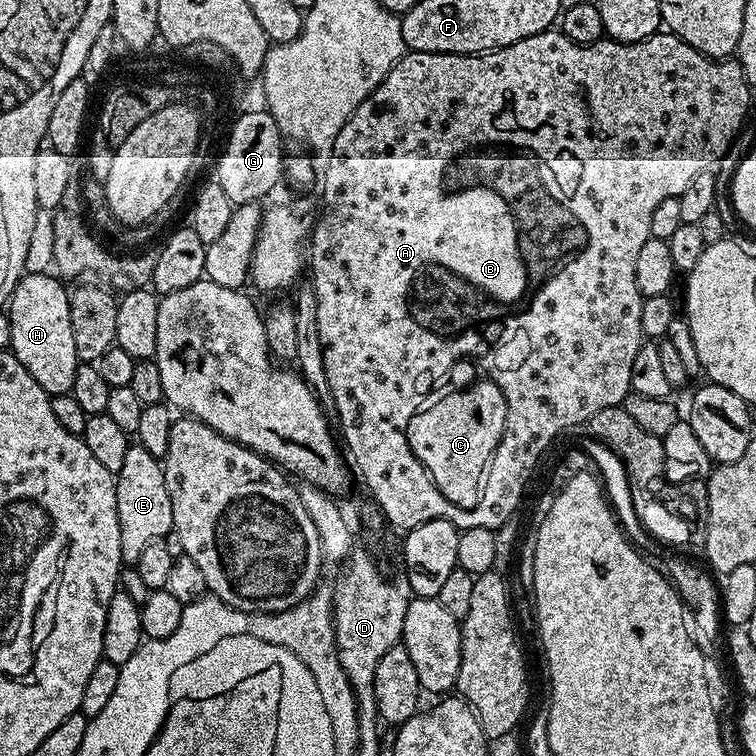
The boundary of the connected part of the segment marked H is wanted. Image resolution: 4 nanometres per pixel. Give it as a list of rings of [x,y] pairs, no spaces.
[[[48,272],[24,274],[20,277],[11,299],[6,304],[12,327],[10,351],[13,356],[18,358],[18,362],[22,362],[22,366],[26,366],[26,370],[30,370],[34,382],[38,382],[38,386],[42,386],[42,390],[46,390],[51,397],[71,393],[78,363],[74,350],[74,330],[70,330],[70,306],[68,305],[70,292],[67,287],[64,289],[59,282],[61,283],[55,275]]]

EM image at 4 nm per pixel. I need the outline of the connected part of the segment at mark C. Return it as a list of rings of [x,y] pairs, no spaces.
[[[491,378],[483,379],[441,400],[433,399],[412,415],[408,427],[410,450],[418,462],[422,462],[440,493],[456,508],[478,506],[488,464],[502,438],[508,417],[502,390]]]

